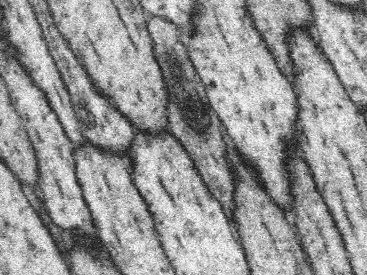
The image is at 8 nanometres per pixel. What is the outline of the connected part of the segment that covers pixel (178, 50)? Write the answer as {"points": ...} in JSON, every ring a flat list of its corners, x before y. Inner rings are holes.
{"points":[[147,16,147,28,152,39,152,50,154,50,154,56,160,64,161,71,164,73,164,81,166,81,166,116,168,116,170,134,184,146,211,196,220,202,220,206,228,214,230,222,235,225,231,221,231,214,237,209,234,199,236,182,234,182,234,174,230,170,230,164,226,160,227,148,220,130,220,118,215,109,210,106,201,79,196,79,196,69,187,52,186,38,181,34,178,26,163,17]]}

